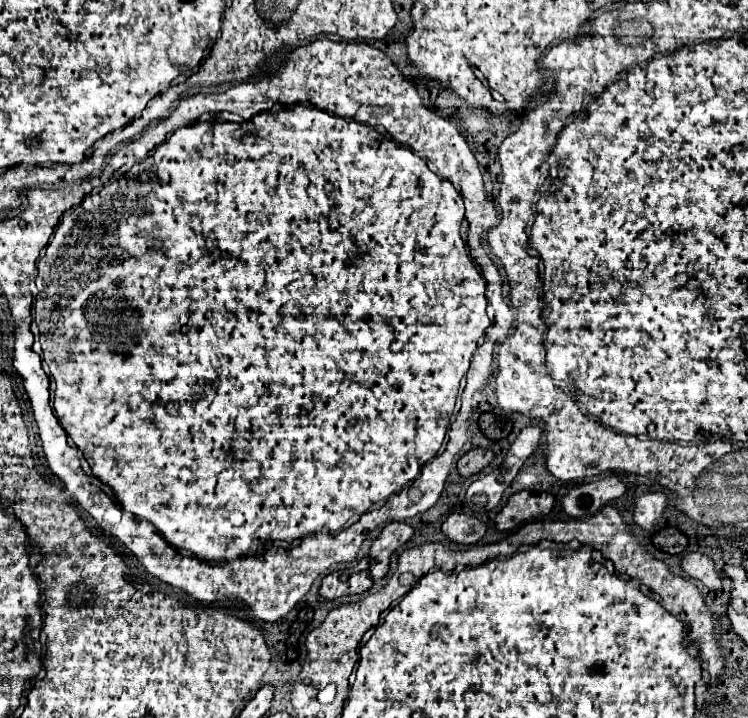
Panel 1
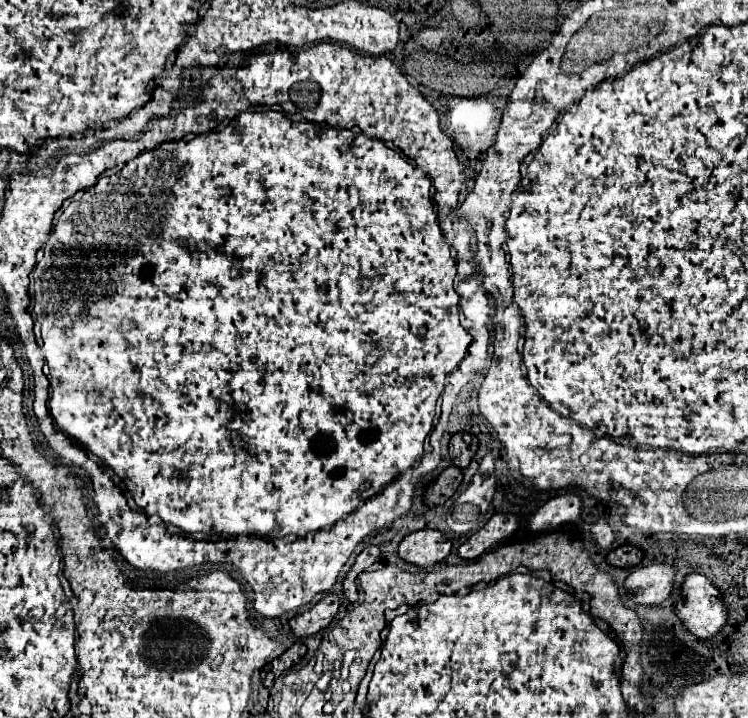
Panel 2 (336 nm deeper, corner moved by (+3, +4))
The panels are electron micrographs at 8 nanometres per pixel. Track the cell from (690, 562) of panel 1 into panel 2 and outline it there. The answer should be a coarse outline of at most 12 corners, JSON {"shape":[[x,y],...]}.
{"shape":[[671,564],[637,566],[625,588],[637,604],[661,604],[673,592]]}

